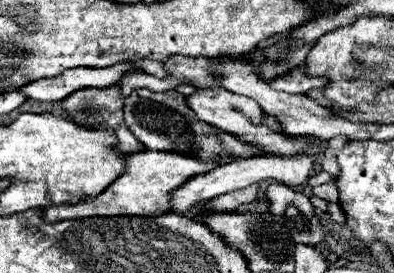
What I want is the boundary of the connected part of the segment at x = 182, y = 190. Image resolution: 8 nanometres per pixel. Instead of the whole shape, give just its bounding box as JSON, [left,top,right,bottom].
[168,152,312,214]

